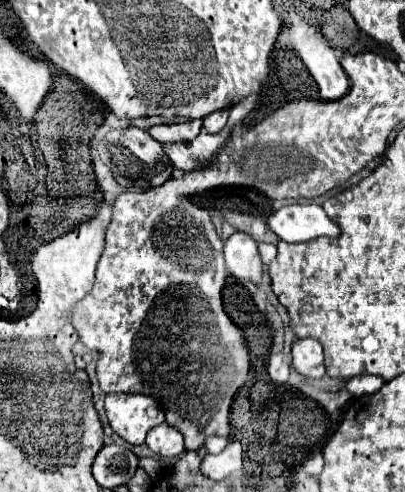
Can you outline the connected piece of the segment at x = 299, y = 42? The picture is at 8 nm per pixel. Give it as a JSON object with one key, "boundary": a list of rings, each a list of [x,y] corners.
{"boundary":[[[291,17],[291,19],[281,19],[281,21],[283,21],[283,27],[281,27],[279,35],[277,35],[275,47],[283,49],[283,51],[297,53],[297,57],[305,63],[305,67],[313,75],[315,83],[319,85],[321,99],[325,99],[325,101],[341,99],[341,95],[345,95],[349,91],[349,79],[347,79],[345,71],[337,67],[337,63],[339,63],[337,49],[333,49],[329,45],[329,41],[321,35],[321,31],[315,25],[311,25],[309,21],[305,21],[303,17]]]}

